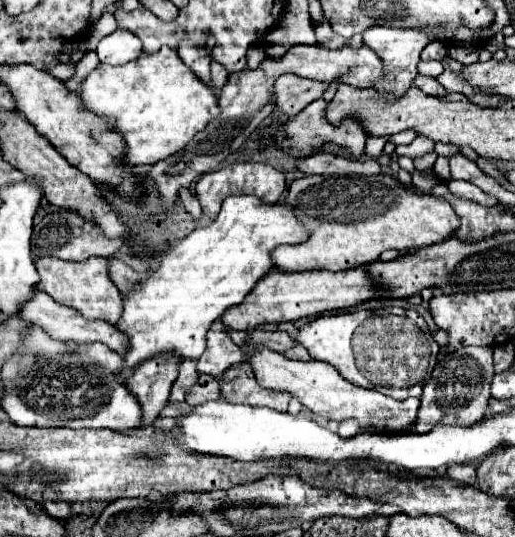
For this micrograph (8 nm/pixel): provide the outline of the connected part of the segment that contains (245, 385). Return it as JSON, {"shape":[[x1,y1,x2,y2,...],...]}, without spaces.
{"shape":[[249,362,235,364,219,378,221,398,233,404,249,404,249,406,269,406,279,412,287,412,287,404,291,394,289,392,273,392,261,388,257,378,253,376,253,368]]}

